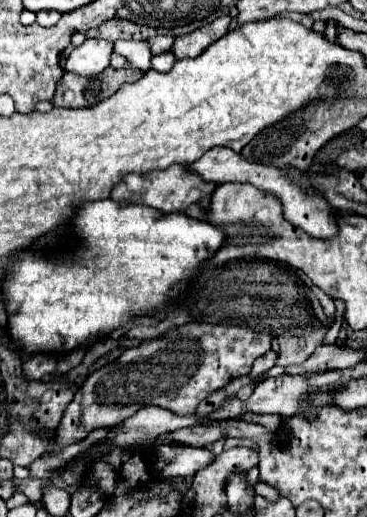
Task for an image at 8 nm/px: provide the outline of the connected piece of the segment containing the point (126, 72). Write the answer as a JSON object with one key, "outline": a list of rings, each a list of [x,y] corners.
{"outline":[[[126,64],[126,68],[120,70],[108,68],[98,76],[86,76],[86,78],[66,72],[58,82],[52,104],[62,108],[92,108],[92,104],[86,102],[102,102],[110,98],[122,84],[136,82],[144,74],[146,74],[144,70],[132,68],[130,64]]]}

